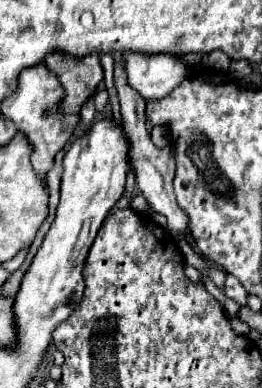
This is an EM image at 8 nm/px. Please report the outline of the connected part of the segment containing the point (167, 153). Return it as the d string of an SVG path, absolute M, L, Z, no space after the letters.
M114 53L114 81L116 81L116 89L118 89L118 97L120 97L120 113L122 113L122 129L124 135L128 139L128 165L134 171L136 177L136 187L138 193L146 199L146 203L150 205L150 209L154 209L156 213L162 213L168 219L168 229L170 231L178 231L182 235L186 235L188 231L188 217L182 213L182 209L176 203L174 191L172 191L172 179L174 179L174 149L172 147L164 147L164 149L156 149L156 145L152 145L150 133L146 129L146 117L144 117L144 99L126 85L126 75L124 75L124 59L122 53Z

